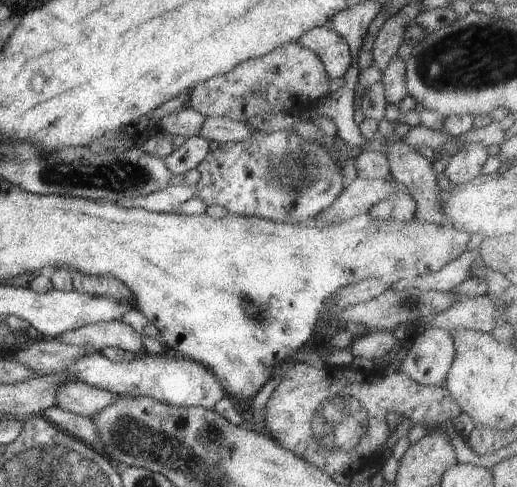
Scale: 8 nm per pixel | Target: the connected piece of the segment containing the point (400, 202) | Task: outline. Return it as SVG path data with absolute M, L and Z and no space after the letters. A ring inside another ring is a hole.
M399 185L398 196L380 200L368 213L373 219L411 222L415 218L416 211L416 201L412 198L410 191L405 185Z

